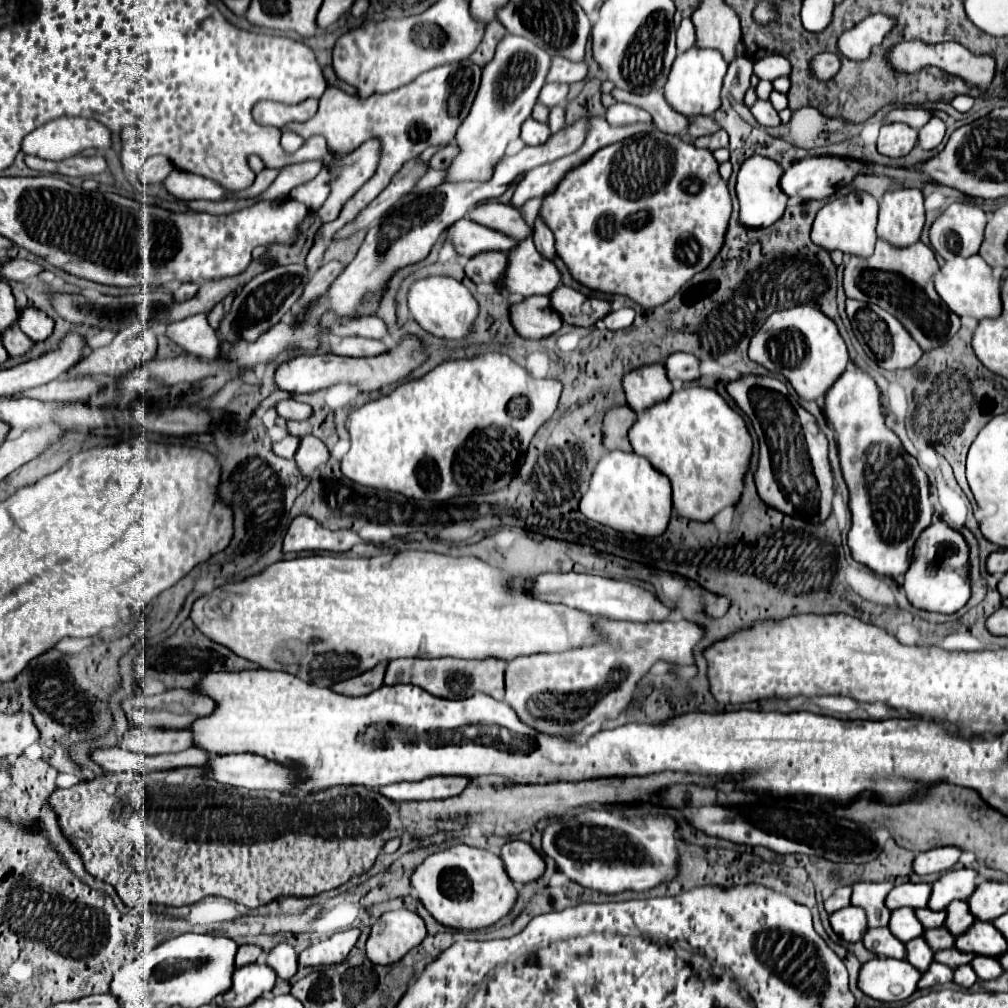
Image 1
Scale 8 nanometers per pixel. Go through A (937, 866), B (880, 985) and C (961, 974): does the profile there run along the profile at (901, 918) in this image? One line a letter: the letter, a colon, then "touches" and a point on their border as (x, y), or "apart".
A: apart
B: apart
C: apart

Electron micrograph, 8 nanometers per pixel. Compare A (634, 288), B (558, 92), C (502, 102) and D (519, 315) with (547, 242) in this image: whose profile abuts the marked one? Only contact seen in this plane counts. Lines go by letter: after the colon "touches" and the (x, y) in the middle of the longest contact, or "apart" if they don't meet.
A: touches (550, 230)
B: apart
C: apart
D: apart

